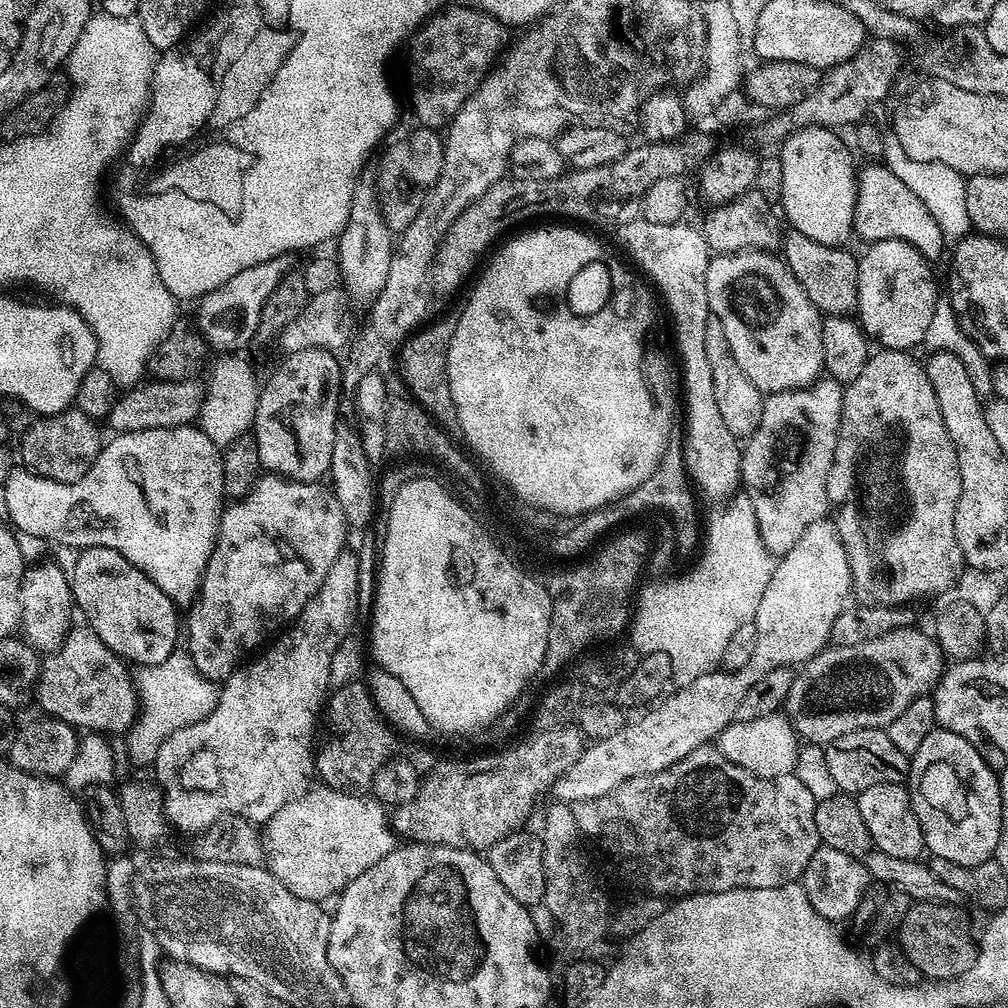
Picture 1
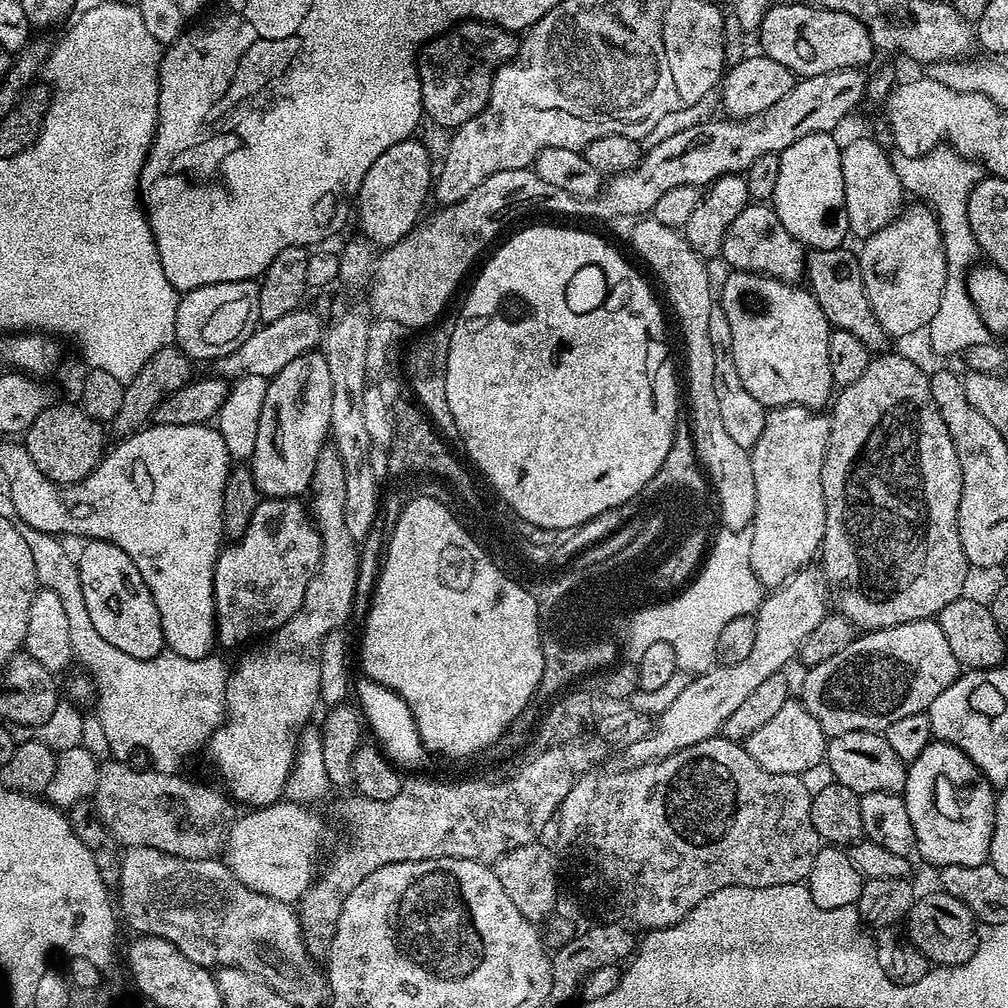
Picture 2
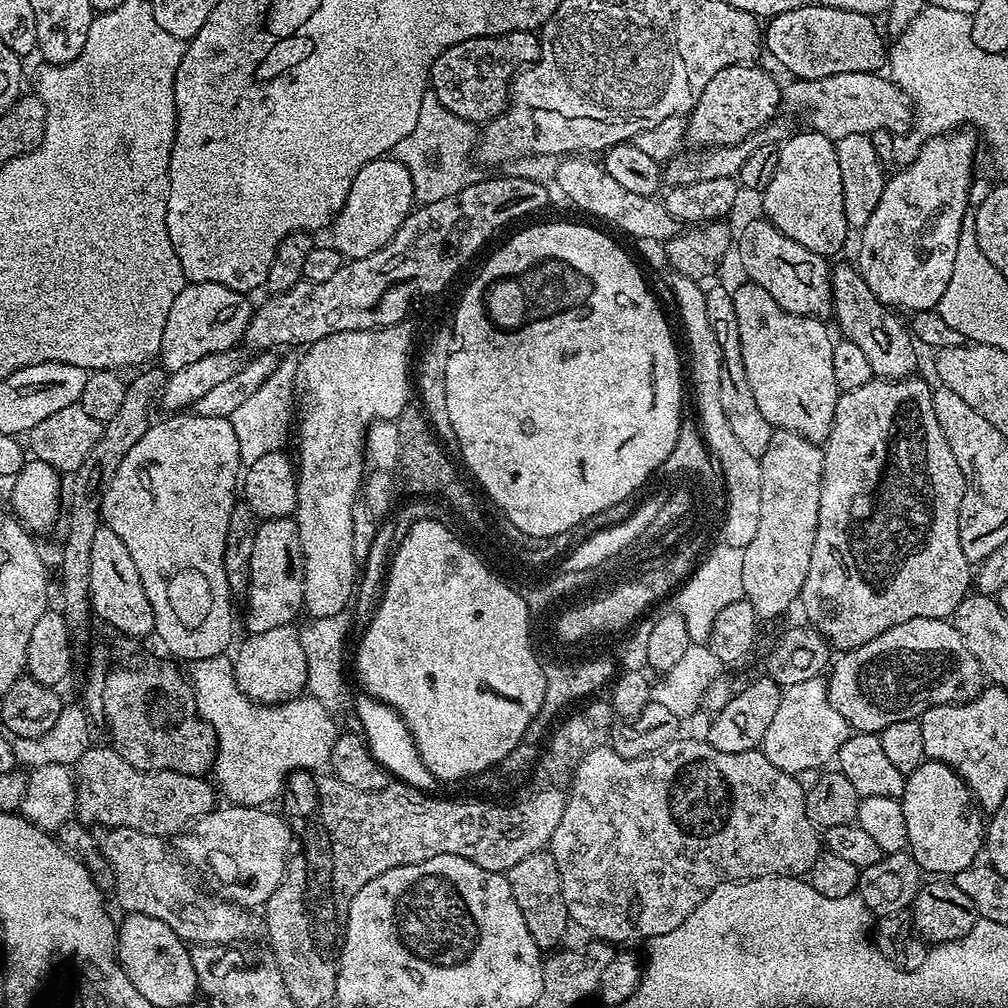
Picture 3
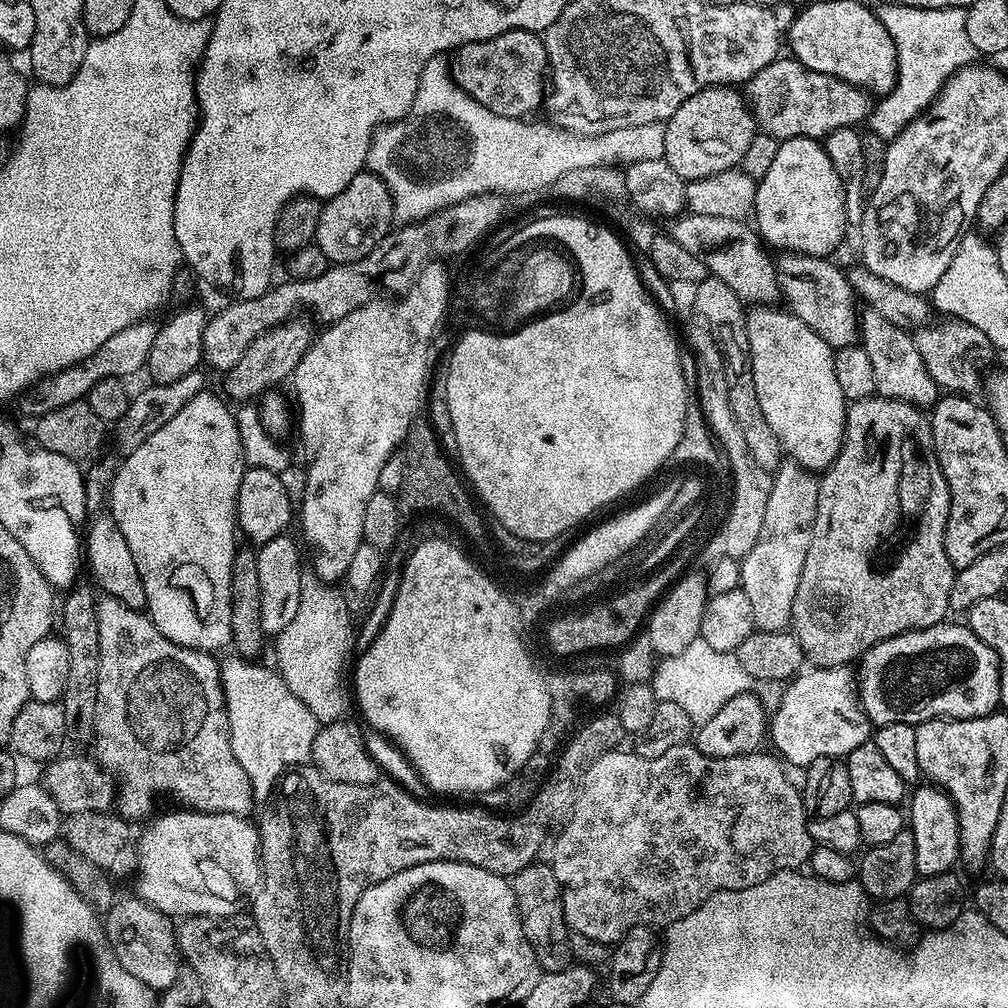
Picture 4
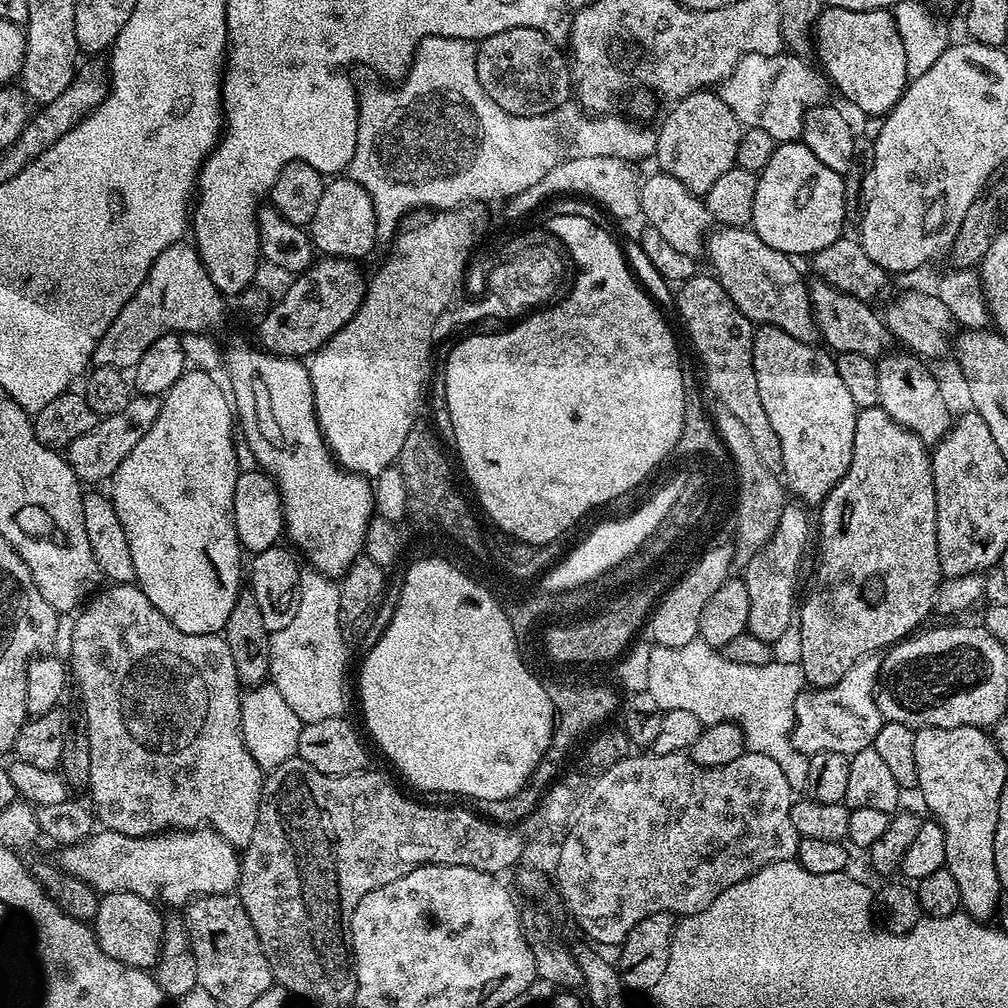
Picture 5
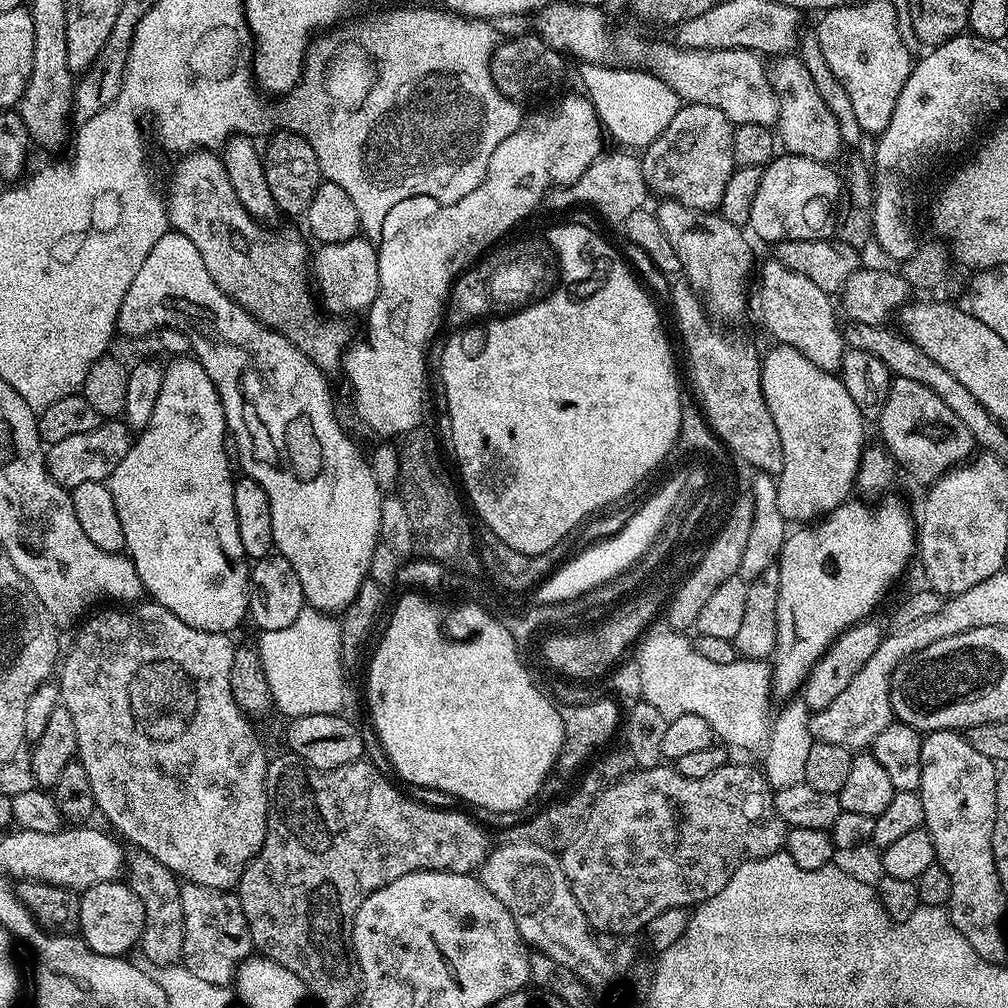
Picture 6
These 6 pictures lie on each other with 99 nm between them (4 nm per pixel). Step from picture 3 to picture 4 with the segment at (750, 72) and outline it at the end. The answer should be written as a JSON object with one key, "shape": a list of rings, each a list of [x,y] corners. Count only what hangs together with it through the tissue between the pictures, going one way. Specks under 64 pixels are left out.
{"shape":[[[709,86],[698,90],[665,123],[665,162],[686,182],[710,178],[722,170],[730,170],[742,162],[742,154],[758,135],[756,118],[748,107],[747,99],[732,86]]]}

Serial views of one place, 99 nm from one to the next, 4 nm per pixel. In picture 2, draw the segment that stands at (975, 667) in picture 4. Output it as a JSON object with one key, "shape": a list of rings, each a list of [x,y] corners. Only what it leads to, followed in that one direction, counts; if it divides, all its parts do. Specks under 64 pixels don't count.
{"shape":[[[930,619],[880,628],[876,632],[865,631],[857,635],[846,650],[834,654],[834,658],[826,658],[826,662],[811,665],[807,671],[798,699],[810,714],[814,714],[825,737],[835,738],[847,732],[883,733],[884,729],[898,722],[898,718],[906,718],[906,714],[927,712],[930,702],[960,677],[962,666],[950,651],[940,623]]]}

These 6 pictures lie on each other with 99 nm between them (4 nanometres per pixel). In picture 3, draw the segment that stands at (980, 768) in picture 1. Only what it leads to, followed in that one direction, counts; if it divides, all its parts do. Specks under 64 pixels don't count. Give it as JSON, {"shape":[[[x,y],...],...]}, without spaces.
{"shape":[[[925,759],[924,763],[918,766],[918,770],[914,770],[910,774],[910,778],[905,779],[904,795],[899,797],[899,801],[900,805],[902,806],[902,814],[906,814],[906,834],[909,836],[907,851],[914,858],[914,862],[920,868],[921,873],[928,874],[928,872],[936,872],[932,874],[935,874],[937,877],[940,878],[952,878],[955,877],[956,873],[961,872],[962,870],[966,870],[970,865],[977,863],[979,856],[976,855],[978,855],[979,852],[981,855],[982,849],[985,847],[986,844],[986,824],[983,819],[980,821],[981,813],[979,811],[976,811],[976,813],[971,812],[971,810],[968,809],[968,807],[970,806],[973,807],[974,804],[972,791],[968,789],[964,782],[964,779],[961,778],[960,775],[958,775],[958,773],[955,772],[952,768],[941,763],[940,760]]]}

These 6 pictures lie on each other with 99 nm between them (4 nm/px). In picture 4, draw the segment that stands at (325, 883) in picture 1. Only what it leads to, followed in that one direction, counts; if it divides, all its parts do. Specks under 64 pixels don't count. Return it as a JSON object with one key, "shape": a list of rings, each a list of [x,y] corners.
{"shape":[[[176,811],[180,812],[162,813],[141,836],[139,833],[134,857],[135,895],[169,918],[223,918],[243,913],[246,901],[259,889],[262,879],[259,827],[253,821],[251,824],[251,819],[225,812]]]}

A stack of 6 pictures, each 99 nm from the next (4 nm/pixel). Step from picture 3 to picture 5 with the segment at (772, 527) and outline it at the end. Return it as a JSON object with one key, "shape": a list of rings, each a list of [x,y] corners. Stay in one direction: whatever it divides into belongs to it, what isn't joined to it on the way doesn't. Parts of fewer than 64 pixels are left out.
{"shape":[[[799,502],[785,503],[782,510],[782,516],[778,518],[778,526],[774,526],[774,532],[770,534],[770,538],[766,542],[766,546],[762,546],[762,550],[758,550],[758,554],[754,554],[754,558],[750,558],[750,562],[742,569],[742,579],[746,586],[746,594],[750,594],[750,618],[748,619],[748,631],[754,634],[754,638],[762,638],[762,642],[775,645],[776,640],[780,640],[788,632],[788,627],[793,627],[794,613],[798,608],[798,595],[796,596],[796,579],[800,576],[800,563],[804,560],[804,550],[808,546],[808,535],[813,535],[814,524],[808,521],[809,509]]]}

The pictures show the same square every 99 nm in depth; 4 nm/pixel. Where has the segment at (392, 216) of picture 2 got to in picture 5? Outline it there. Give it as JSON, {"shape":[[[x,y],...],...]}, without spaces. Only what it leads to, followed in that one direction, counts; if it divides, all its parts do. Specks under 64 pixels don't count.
{"shape":[[[332,178],[324,185],[322,199],[310,225],[312,246],[317,253],[328,258],[359,261],[372,247],[378,244],[374,202],[357,180]]]}

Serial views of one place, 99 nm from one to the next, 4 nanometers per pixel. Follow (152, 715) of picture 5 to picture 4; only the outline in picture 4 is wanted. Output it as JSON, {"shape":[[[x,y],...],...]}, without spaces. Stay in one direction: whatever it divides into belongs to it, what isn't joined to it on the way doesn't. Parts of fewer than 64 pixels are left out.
{"shape":[[[101,595],[96,601],[96,618],[98,620],[98,646],[100,647],[100,661],[98,662],[98,698],[96,699],[96,736],[95,759],[99,760],[100,767],[108,769],[113,777],[118,778],[118,804],[124,807],[123,819],[135,822],[152,804],[152,796],[173,796],[177,805],[197,812],[225,812],[235,816],[247,817],[248,811],[254,805],[252,787],[248,775],[242,766],[238,766],[238,758],[234,758],[234,750],[230,746],[228,733],[228,715],[224,709],[224,691],[220,685],[220,660],[213,653],[199,652],[181,644],[170,642],[154,626],[151,616],[139,608],[131,608],[118,598]]]}

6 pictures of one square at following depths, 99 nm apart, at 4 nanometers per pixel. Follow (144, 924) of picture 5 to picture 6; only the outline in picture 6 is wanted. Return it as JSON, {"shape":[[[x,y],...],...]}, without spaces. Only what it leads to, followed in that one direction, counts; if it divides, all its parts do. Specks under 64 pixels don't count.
{"shape":[[[111,880],[98,886],[90,886],[79,893],[80,897],[80,932],[83,943],[98,954],[127,957],[131,948],[139,945],[144,933],[144,911],[142,902],[127,883]]]}

